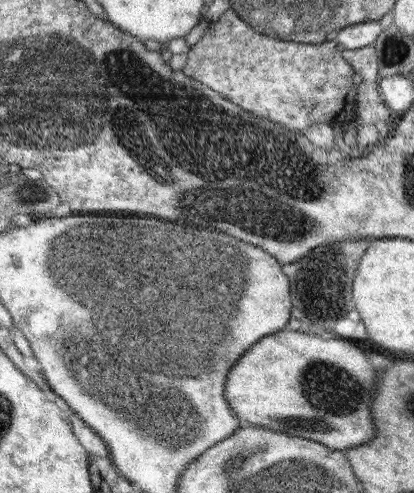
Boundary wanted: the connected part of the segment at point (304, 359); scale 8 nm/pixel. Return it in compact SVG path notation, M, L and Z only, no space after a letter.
M288 329L254 342L230 366L224 395L240 426L263 426L314 439L331 450L345 450L370 441L375 434L370 398L377 374L354 342L323 340L315 334Z

